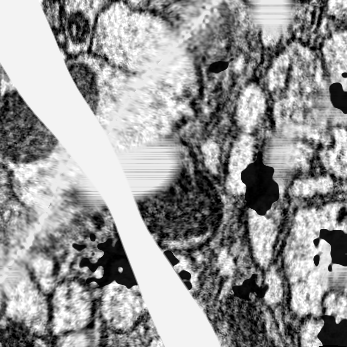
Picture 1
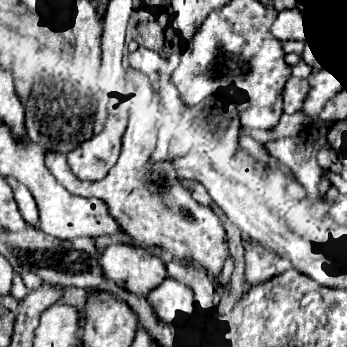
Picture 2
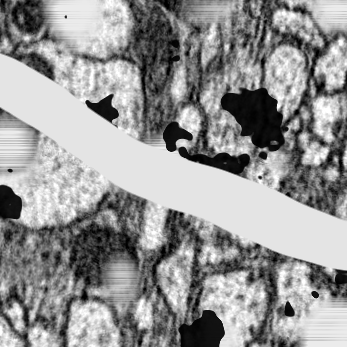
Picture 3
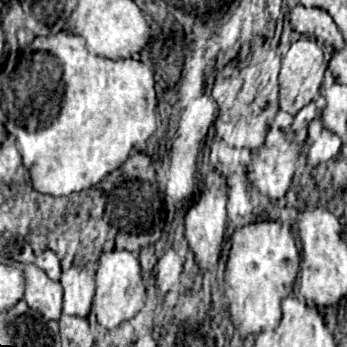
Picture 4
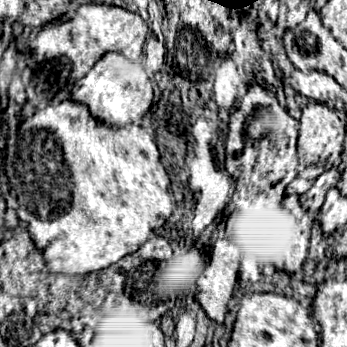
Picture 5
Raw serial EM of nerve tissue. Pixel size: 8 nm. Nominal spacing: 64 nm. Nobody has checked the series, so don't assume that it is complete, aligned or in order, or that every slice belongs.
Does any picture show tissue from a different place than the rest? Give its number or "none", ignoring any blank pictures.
2

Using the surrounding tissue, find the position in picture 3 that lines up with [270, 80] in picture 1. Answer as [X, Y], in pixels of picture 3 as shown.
[206, 103]

